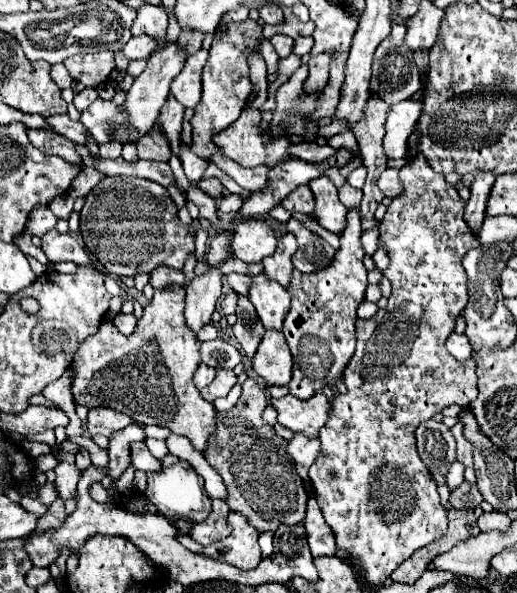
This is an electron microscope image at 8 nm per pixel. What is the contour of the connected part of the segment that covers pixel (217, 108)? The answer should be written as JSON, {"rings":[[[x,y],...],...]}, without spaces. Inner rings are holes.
{"rings":[[[251,19],[229,25],[225,37],[215,35],[215,41],[209,49],[209,61],[203,69],[203,95],[199,105],[195,107],[195,115],[191,117],[191,125],[193,125],[191,151],[201,155],[203,159],[211,159],[213,153],[219,153],[219,149],[213,143],[213,135],[227,129],[233,121],[237,121],[245,107],[245,99],[251,93],[251,81],[249,81],[249,65],[243,49],[245,47],[257,49],[259,37],[261,37],[261,27]]]}

